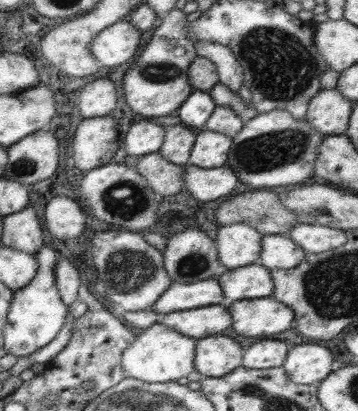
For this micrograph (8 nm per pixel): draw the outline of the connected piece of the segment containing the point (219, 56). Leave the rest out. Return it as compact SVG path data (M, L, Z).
M192 39L192 41L195 43L197 56L208 58L216 65L219 83L226 86L232 93L238 94L242 85L245 85L244 73L230 48L220 43L199 39Z

